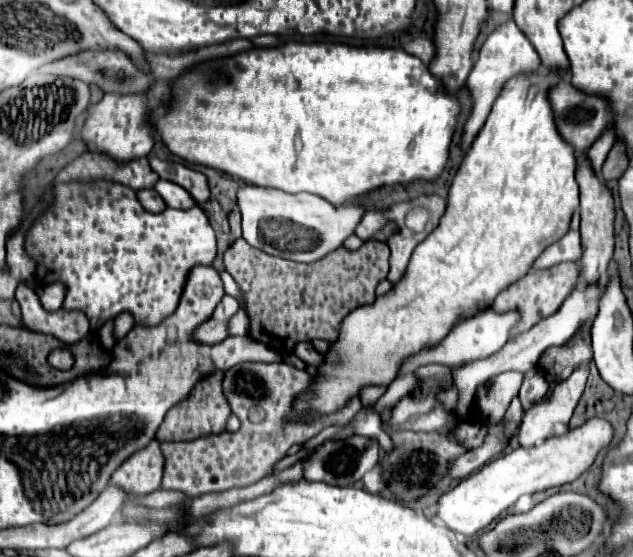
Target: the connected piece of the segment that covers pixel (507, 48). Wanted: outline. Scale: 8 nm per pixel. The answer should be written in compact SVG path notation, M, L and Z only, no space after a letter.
M508 21L502 27L498 27L494 33L490 33L490 37L484 41L484 45L478 53L478 59L474 63L474 69L466 81L466 87L472 97L472 111L466 119L464 133L462 133L462 143L460 143L462 151L466 151L468 145L472 145L472 141L476 139L480 129L484 127L486 117L492 109L492 103L500 95L504 83L516 75L524 75L528 71L538 71L538 69L540 69L540 57L538 57L536 49L532 47L532 43L526 39L526 35L516 27L514 21Z

